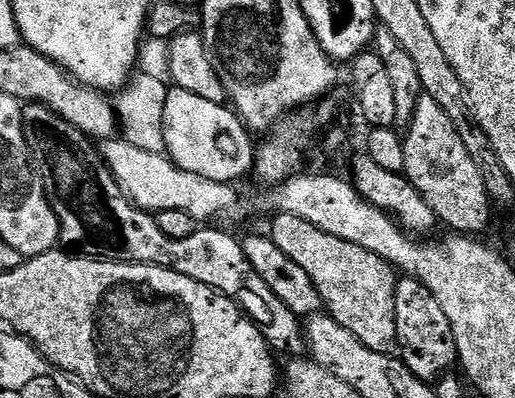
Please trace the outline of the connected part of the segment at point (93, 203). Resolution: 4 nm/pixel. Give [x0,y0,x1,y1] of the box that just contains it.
[22,102,307,359]

